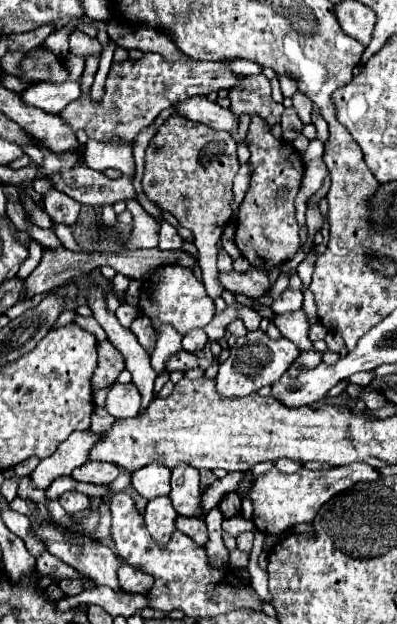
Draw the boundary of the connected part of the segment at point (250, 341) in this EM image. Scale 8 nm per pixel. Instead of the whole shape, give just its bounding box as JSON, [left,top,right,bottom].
[216,329,300,397]

